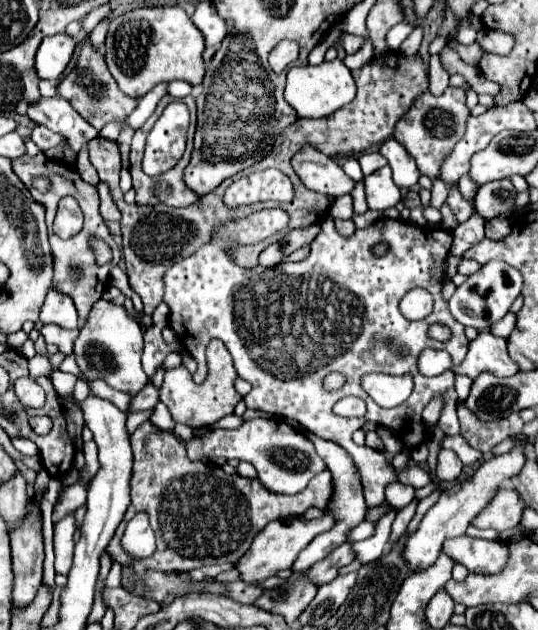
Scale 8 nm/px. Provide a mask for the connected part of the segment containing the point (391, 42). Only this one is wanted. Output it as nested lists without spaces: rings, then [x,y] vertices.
[[[401,22],[393,26],[386,35],[386,41],[389,47],[393,50],[398,50],[401,43],[410,35],[414,30],[416,23],[413,25]]]

